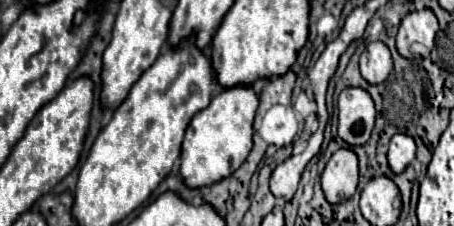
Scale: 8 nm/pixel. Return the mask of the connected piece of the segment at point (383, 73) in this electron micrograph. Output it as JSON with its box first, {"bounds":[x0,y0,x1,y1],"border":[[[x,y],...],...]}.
{"bounds":[360,42,392,84],"border":[[[372,42],[360,56],[360,74],[368,84],[382,84],[392,72],[392,56],[386,44]]]}

